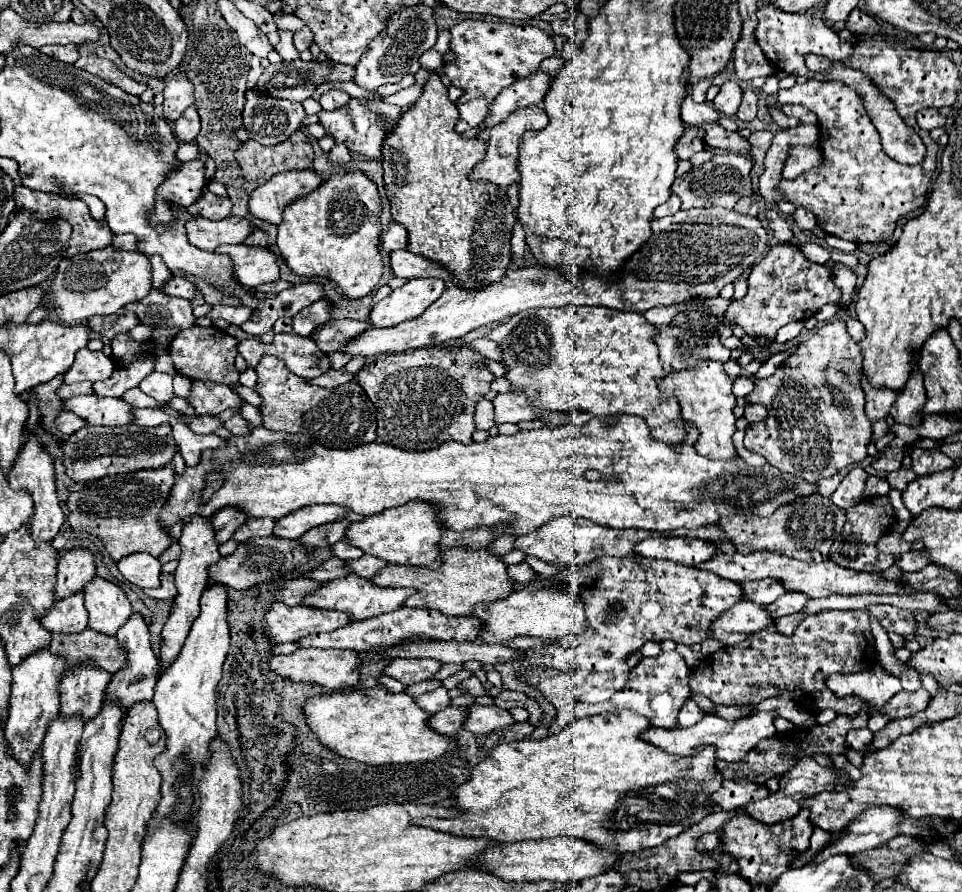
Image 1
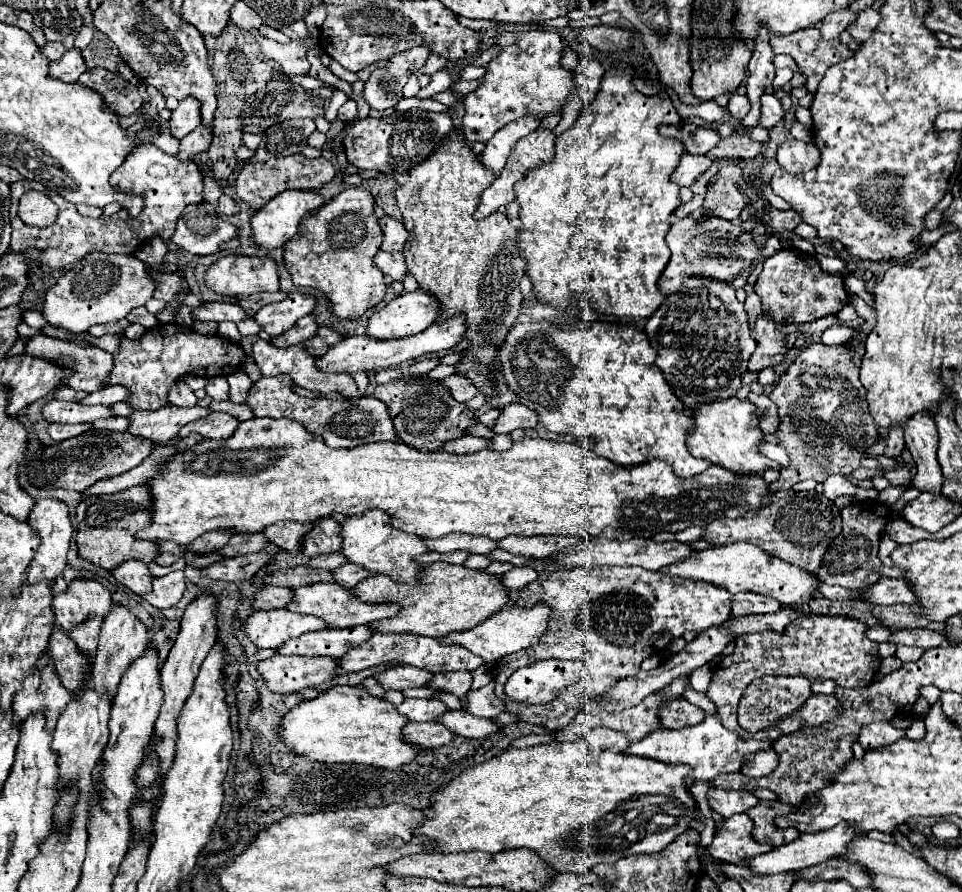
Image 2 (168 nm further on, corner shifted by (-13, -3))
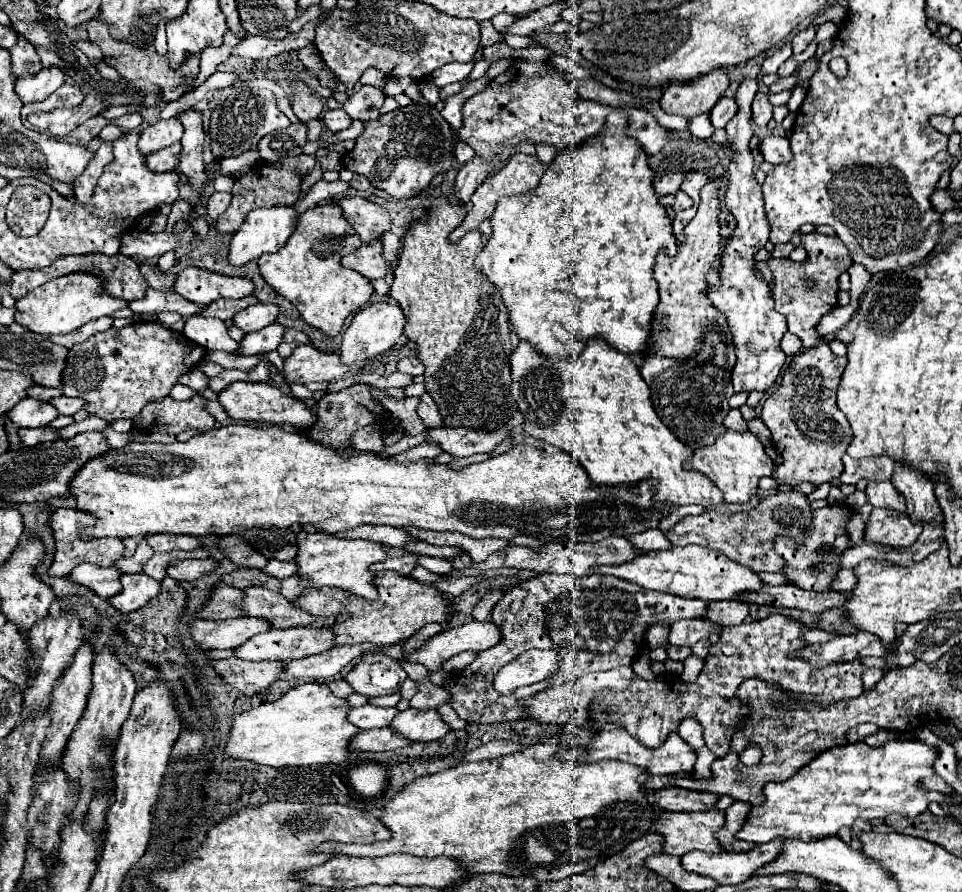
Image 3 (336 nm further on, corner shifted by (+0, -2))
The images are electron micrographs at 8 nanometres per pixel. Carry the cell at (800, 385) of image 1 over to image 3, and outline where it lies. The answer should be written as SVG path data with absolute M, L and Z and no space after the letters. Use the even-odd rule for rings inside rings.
M828 344L802 350L784 370L776 392L766 398L760 418L772 432L772 444L782 456L782 464L772 472L778 484L794 488L802 482L810 482L818 488L842 474L842 456L852 440L850 424L836 406L836 390L844 368L846 358L834 356Z

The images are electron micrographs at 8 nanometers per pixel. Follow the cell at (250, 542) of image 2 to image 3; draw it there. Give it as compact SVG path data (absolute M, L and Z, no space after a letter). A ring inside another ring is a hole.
M198 548L198 550L190 550L190 552L156 552L142 568L144 574L148 574L154 580L162 580L166 576L166 566L172 560L184 560L184 558L206 558L206 550Z

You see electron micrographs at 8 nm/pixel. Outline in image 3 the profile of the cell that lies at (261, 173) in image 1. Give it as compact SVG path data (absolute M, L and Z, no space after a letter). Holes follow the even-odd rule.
M300 154L300 156L294 156L294 158L280 160L280 168L274 168L270 164L262 164L262 166L256 166L254 170L250 170L246 176L238 178L234 182L234 188L232 188L230 208L216 220L216 232L218 234L234 234L240 228L240 224L244 222L246 214L254 208L294 206L296 200L300 198L300 182L302 182L302 178L296 176L296 170L300 170L302 174L308 174L314 168L314 164L316 164L314 156Z

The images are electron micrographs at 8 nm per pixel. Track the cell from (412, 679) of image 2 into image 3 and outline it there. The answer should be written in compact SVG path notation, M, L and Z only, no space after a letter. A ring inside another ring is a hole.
M374 652L362 656L362 660L346 674L344 680L352 686L354 692L372 698L398 692L406 678L408 676L398 660Z

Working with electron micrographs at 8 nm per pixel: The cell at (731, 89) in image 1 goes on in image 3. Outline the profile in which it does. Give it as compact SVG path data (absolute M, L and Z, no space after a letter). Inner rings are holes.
M724 96L724 98L720 98L718 104L712 108L712 112L710 112L710 122L712 122L714 128L724 128L724 126L732 120L732 116L734 116L736 112L738 112L736 100L730 98L730 96Z

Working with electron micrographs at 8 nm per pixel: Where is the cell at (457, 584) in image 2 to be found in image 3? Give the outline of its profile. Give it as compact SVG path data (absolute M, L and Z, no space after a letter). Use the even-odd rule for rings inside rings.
M396 572L374 574L372 584L376 586L376 592L378 592L376 600L356 598L338 588L322 588L322 590L310 588L310 590L304 590L298 598L294 598L292 604L298 604L298 608L308 614L316 614L324 618L348 616L348 620L330 626L334 632L334 646L344 646L344 644L352 646L362 642L372 642L376 646L398 644L414 636L424 624L428 622L446 624L450 618L448 598L442 592L438 592L434 586L410 580Z

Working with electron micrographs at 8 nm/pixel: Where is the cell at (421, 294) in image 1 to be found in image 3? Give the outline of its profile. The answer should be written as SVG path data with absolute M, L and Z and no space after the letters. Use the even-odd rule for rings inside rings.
M394 300L388 302L376 302L364 306L350 322L350 326L342 334L342 346L340 346L340 358L342 364L354 364L354 362L366 362L374 356L380 356L382 352L390 350L398 338L404 332L404 312Z

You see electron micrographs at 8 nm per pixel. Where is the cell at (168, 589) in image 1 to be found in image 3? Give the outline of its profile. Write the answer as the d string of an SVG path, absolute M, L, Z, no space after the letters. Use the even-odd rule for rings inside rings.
M122 574L120 584L120 594L108 598L108 602L120 612L138 610L160 592L160 582L148 578L146 574Z

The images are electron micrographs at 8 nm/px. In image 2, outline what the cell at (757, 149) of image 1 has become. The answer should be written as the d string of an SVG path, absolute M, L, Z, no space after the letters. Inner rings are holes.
M733 133L725 139L719 141L717 147L713 147L709 151L709 157L717 157L717 159L749 159L749 157L757 157L761 153L763 145L749 141L747 137Z

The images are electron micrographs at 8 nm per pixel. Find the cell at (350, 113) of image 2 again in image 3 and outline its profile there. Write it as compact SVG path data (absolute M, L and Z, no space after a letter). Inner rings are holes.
M342 108L340 110L326 110L322 120L330 132L340 132L352 124L352 120L346 116L346 112Z

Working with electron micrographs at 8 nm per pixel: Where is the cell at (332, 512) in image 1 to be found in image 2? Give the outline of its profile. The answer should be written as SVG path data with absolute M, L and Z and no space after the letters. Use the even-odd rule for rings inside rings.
M279 521L275 525L265 527L265 535L277 547L281 547L289 553L299 553L301 551L301 541L305 539L305 533L309 533L309 529L313 529L315 523L317 521L305 521L305 523Z

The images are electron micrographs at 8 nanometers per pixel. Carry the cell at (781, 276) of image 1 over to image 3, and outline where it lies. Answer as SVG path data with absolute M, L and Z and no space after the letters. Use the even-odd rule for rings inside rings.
M817 232L801 234L802 246L808 258L805 262L792 262L790 258L772 258L768 266L774 274L774 302L776 310L786 316L788 330L802 340L804 348L814 348L822 342L822 334L816 330L820 318L836 306L836 292L839 291L838 278L850 268L850 254L838 236L825 236ZM804 280L816 280L816 288L804 288Z

